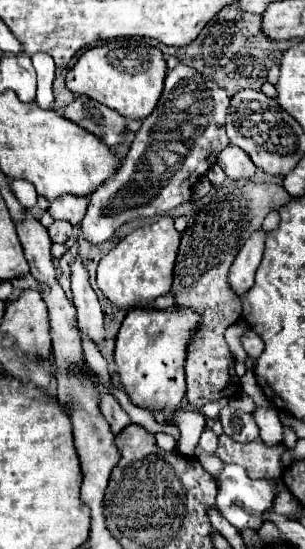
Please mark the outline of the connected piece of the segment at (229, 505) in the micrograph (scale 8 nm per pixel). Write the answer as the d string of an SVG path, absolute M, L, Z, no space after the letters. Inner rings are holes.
M226 464L224 470L222 470L222 474L220 474L220 490L218 490L216 504L218 504L218 510L222 512L222 516L238 530L249 528L257 531L261 528L263 520L254 514L262 514L264 510L270 510L270 508L272 508L274 498L276 498L276 492L278 492L276 488L280 488L280 486L284 488L284 482L282 482L280 478L260 478L260 480L252 480L252 478L246 476L246 472L244 472L240 466ZM236 501L242 502L242 507L238 507L235 504Z

